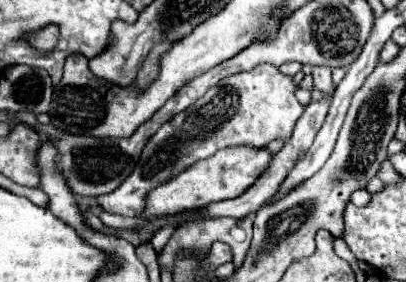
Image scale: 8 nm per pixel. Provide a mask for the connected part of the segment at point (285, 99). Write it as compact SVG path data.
M258 64L250 72L234 74L222 80L220 84L212 86L206 96L196 100L190 108L182 110L184 114L176 114L172 120L158 128L158 132L144 146L138 166L130 178L114 192L98 196L100 206L110 214L140 216L146 208L148 192L158 188L162 182L166 184L170 176L174 176L174 166L176 174L180 174L198 160L214 156L222 148L262 148L272 140L288 142L298 118L304 112L304 106L296 100L294 90L296 86L292 78L280 74L280 70L272 64Z

